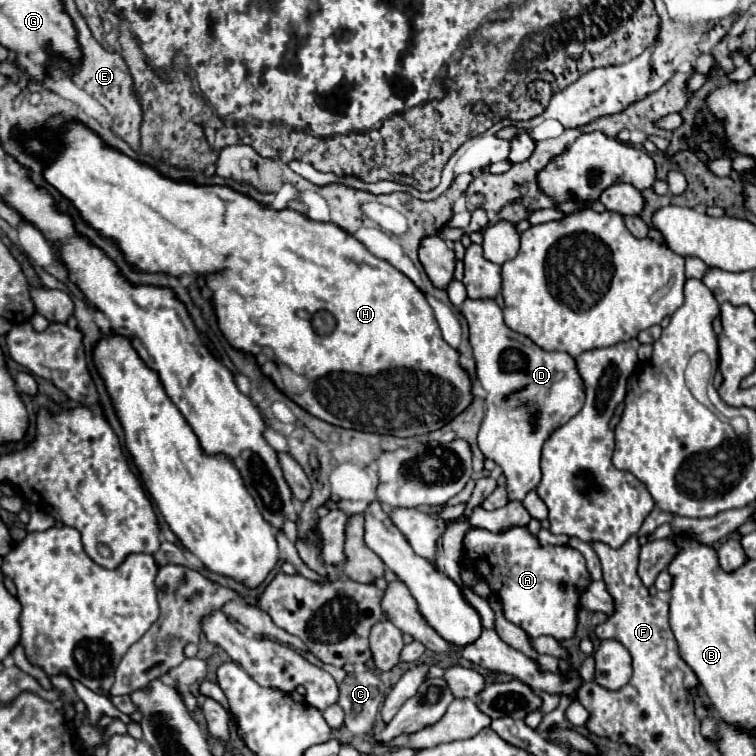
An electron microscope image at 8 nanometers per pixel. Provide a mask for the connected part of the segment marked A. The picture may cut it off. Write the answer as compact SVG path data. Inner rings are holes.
M526 527L506 533L472 529L464 537L464 551L470 565L488 581L504 605L504 617L522 627L532 639L550 635L558 641L570 639L576 629L578 599L590 583L584 557L572 547L540 547ZM484 551L484 557L482 557ZM566 585L576 585L576 593Z

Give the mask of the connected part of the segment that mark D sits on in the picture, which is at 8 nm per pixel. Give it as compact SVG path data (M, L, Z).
M466 299L460 311L468 321L478 381L488 391L478 447L486 459L502 467L508 499L522 501L540 481L544 441L582 409L584 381L572 355L544 351L532 339L508 329L502 309L492 299Z

